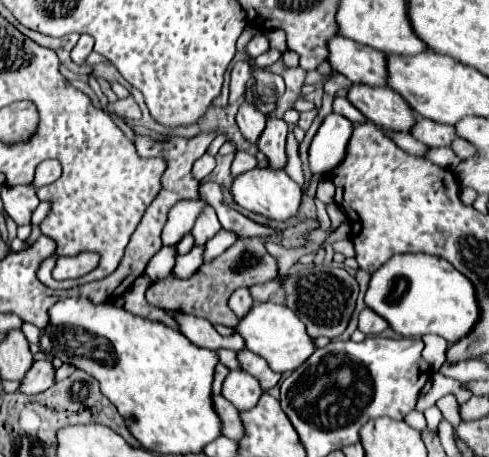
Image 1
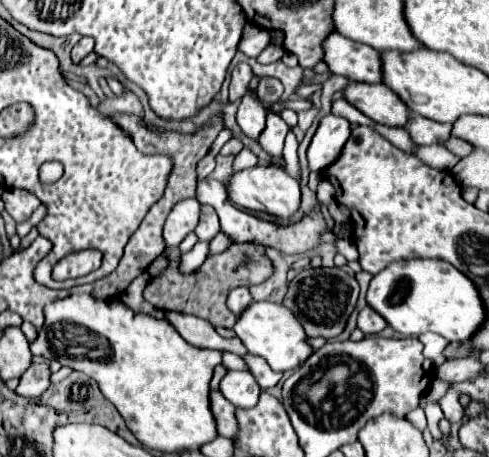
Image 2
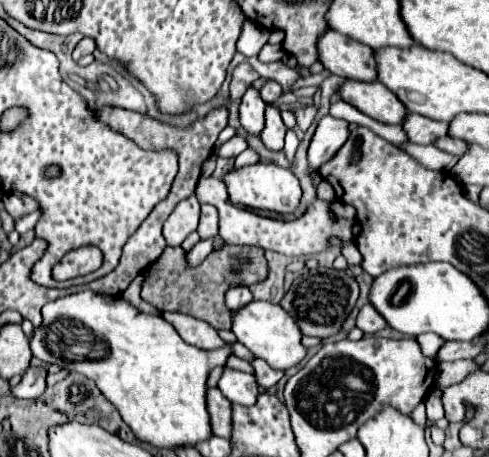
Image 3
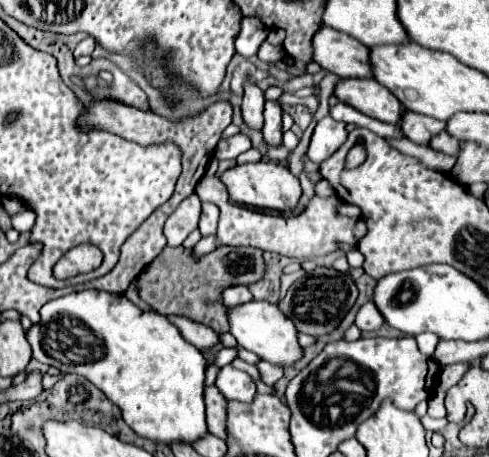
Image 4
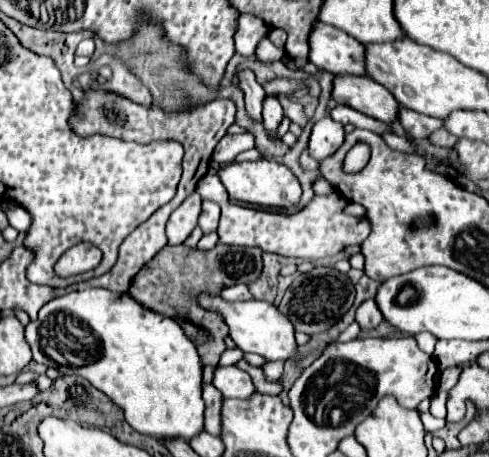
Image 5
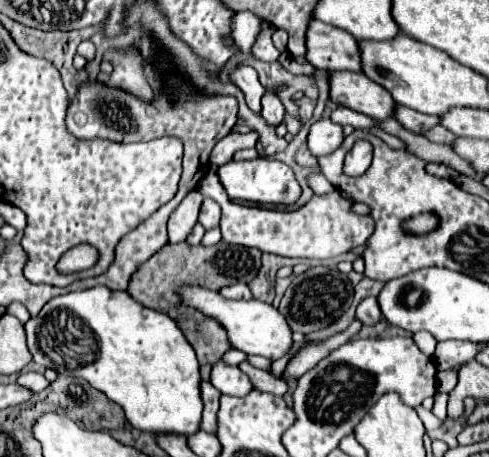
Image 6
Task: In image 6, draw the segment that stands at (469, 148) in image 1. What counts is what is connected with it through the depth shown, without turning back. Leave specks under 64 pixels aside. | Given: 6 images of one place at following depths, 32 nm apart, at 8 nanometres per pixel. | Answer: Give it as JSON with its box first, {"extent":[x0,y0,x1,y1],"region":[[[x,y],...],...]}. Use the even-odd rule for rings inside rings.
{"extent":[424,126,454,144],"region":[[[436,126],[436,128],[430,128],[428,132],[424,132],[424,136],[430,140],[430,142],[438,142],[438,144],[452,144],[454,136],[452,132],[448,132],[448,128],[444,126]]]}

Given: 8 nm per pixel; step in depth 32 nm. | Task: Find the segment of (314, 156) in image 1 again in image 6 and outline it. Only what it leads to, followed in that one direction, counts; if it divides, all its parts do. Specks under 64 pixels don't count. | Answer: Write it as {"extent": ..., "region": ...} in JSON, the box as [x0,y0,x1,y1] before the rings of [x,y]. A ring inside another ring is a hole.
{"extent":[308,118,344,156],"region":[[[326,118],[314,122],[308,132],[308,148],[314,156],[322,156],[336,150],[340,146],[340,140],[344,140],[342,126]]]}

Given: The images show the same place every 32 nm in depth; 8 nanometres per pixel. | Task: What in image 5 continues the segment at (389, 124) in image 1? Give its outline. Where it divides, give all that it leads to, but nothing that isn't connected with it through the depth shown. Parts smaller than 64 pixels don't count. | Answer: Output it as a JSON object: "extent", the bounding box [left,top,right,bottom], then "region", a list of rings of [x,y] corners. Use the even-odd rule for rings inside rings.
{"extent":[332,74,400,122],"region":[[[336,74],[332,84],[332,98],[336,100],[336,104],[350,106],[382,122],[396,120],[400,106],[396,104],[396,100],[392,100],[392,94],[382,84],[376,84],[372,78]]]}

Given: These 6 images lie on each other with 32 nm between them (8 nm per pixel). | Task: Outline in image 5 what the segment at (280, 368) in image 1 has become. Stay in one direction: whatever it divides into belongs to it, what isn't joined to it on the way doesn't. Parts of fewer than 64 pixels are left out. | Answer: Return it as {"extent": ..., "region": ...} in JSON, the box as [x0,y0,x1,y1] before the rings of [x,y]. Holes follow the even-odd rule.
{"extent":[196,292,298,360],"region":[[[208,292],[196,294],[196,304],[200,304],[208,312],[216,312],[228,324],[228,336],[234,340],[236,348],[242,352],[254,352],[264,356],[266,360],[294,360],[298,356],[298,346],[294,340],[294,328],[284,314],[278,312],[274,304],[264,304],[260,300],[246,302],[228,302],[222,296],[212,296]]]}

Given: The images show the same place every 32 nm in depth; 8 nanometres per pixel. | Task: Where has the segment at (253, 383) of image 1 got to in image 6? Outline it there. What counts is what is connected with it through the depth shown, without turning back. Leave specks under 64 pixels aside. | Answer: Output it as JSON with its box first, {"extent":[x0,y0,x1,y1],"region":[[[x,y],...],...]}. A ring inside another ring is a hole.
{"extent":[210,360,252,396],"region":[[[222,360],[212,364],[210,382],[228,396],[246,396],[252,390],[248,376],[238,366],[228,366]]]}

